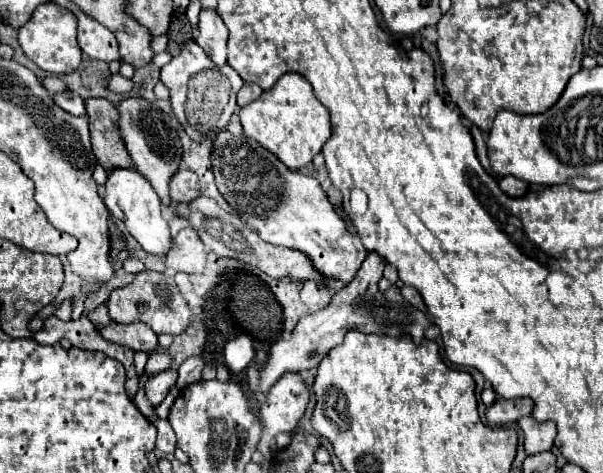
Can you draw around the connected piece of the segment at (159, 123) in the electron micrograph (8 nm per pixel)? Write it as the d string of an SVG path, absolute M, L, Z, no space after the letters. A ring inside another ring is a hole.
M137 97L121 101L121 105L117 109L121 113L121 119L119 119L121 135L125 139L129 155L135 163L135 169L153 185L161 203L171 205L173 199L169 197L169 181L171 181L173 173L179 169L183 147L181 147L181 139L175 131L175 127L171 125L169 115L163 113L155 103L151 103L147 99L137 99Z

